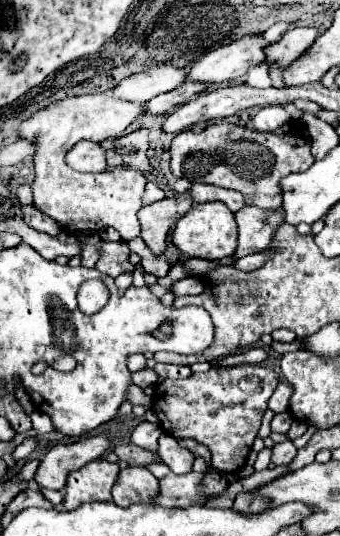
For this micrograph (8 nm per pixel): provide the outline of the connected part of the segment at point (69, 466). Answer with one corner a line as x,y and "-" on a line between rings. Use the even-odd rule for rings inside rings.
105,434
81,438
79,442
73,444
55,444
41,460
35,474
35,482
41,488
63,490
67,482
67,474
79,470
91,460
101,458
101,454
109,448
109,444
111,440

